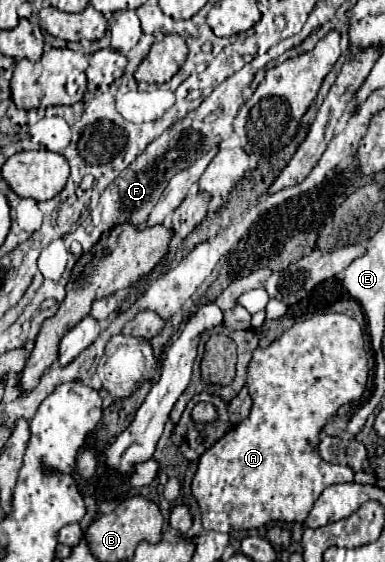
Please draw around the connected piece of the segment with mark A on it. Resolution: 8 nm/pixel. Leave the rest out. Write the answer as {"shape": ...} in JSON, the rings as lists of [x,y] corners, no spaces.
{"shape":[[[315,315],[287,329],[269,347],[257,347],[247,367],[247,389],[253,401],[251,413],[237,427],[229,429],[199,459],[191,491],[203,515],[203,527],[215,531],[257,529],[271,521],[305,523],[313,503],[331,483],[349,483],[355,472],[349,465],[333,465],[317,453],[319,433],[337,413],[337,409],[365,391],[369,377],[367,353],[363,347],[363,331],[353,317],[347,315]]]}

